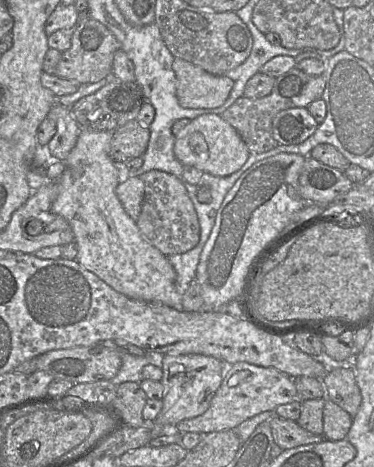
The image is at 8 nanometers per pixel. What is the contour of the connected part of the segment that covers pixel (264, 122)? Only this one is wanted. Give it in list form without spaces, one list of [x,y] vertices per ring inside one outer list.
[[[294,67],[276,78],[271,93],[259,99],[244,96],[238,98],[220,116],[228,122],[240,135],[250,153],[263,153],[272,150],[279,144],[272,136],[272,121],[281,111],[289,108],[305,107],[321,99],[325,89],[323,76],[310,76]]]

